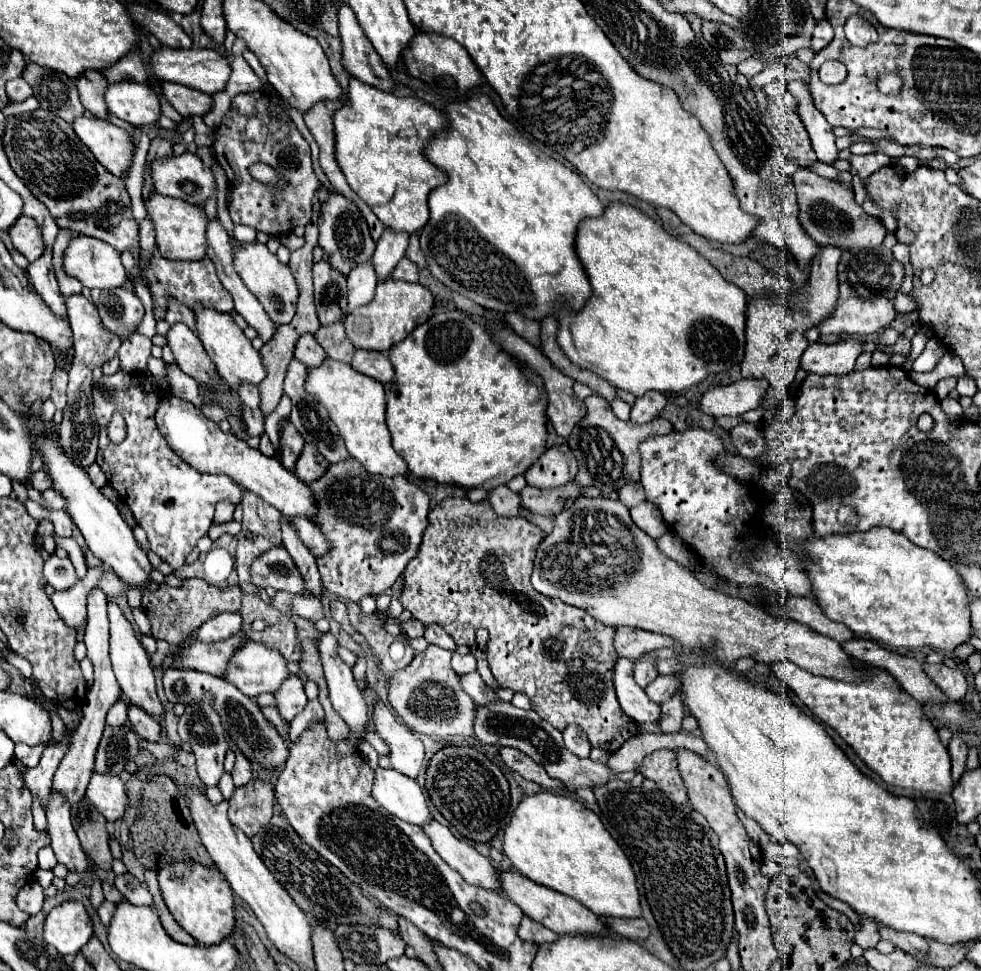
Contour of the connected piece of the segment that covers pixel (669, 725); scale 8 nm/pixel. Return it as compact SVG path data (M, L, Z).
M675 692L667 704L661 704L661 720L659 726L665 734L675 734L681 730L681 720L685 716L685 704L681 698L681 692Z

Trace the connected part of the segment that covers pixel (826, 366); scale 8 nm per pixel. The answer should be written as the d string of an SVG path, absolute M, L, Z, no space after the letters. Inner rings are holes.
M857 336L839 338L839 342L815 342L803 352L801 368L819 376L847 374L855 368L857 356L863 352L863 340Z

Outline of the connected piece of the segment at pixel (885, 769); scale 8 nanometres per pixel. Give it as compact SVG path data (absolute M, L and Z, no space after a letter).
M853 660L855 666L867 668L867 678L861 682L843 682L835 678L815 676L793 662L769 664L777 678L807 704L807 708L827 726L831 726L855 754L879 774L889 786L913 788L921 792L947 794L955 786L951 778L949 752L939 740L933 720L923 712L923 704L913 700L897 680L883 668Z

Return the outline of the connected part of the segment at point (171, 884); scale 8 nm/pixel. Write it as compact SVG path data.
M193 862L167 864L167 868L159 870L159 886L173 918L197 942L201 942L203 946L215 946L231 936L235 928L233 892L219 870Z

